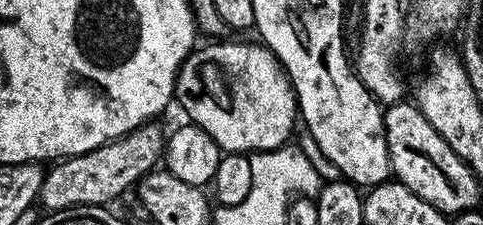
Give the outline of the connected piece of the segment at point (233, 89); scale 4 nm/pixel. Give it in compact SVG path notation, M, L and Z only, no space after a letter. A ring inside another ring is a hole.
M217 40L214 46L205 46L194 49L193 53L186 58L181 69L177 71L177 84L175 87L176 105L181 105L185 109L185 114L190 123L194 126L201 126L203 132L207 132L207 136L211 136L211 140L215 140L217 145L225 152L256 152L258 150L278 150L280 146L286 145L290 141L289 133L293 130L293 121L296 123L299 118L297 108L297 96L293 92L293 85L289 82L289 77L285 75L285 71L277 58L264 44L258 44L256 41L245 42L221 42L225 40Z

